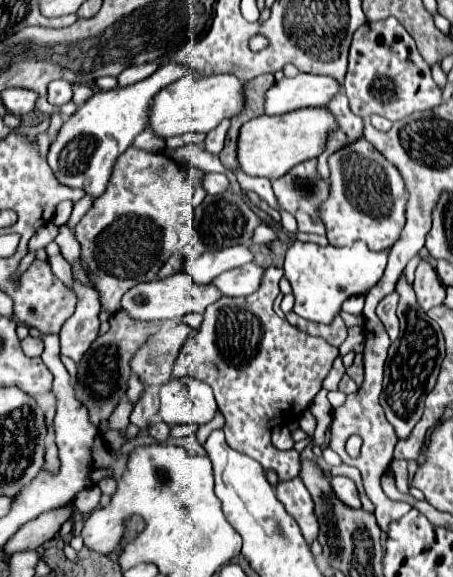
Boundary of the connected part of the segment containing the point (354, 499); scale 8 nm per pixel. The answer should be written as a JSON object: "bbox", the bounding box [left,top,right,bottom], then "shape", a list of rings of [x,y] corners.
{"bbox":[331,477,361,507],"shape":[[[333,477],[331,485],[333,485],[335,493],[339,493],[339,499],[343,499],[345,505],[361,507],[359,489],[357,489],[357,485],[355,485],[353,479],[349,479],[349,477]]]}

